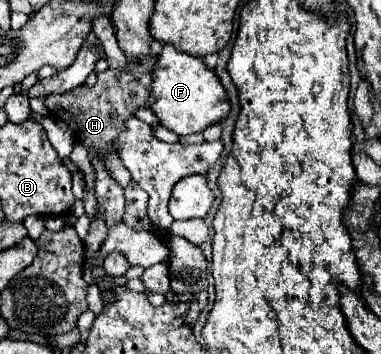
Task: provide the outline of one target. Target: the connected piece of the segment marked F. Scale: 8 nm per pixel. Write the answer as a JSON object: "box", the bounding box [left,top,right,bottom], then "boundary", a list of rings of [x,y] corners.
{"box":[150,45,230,133],"boundary":[[[164,45],[156,71],[152,75],[152,95],[150,95],[150,109],[158,115],[160,123],[178,133],[202,133],[202,129],[220,123],[222,117],[230,113],[230,101],[226,89],[220,85],[218,75],[206,67],[200,57],[192,57],[174,45]]]}

